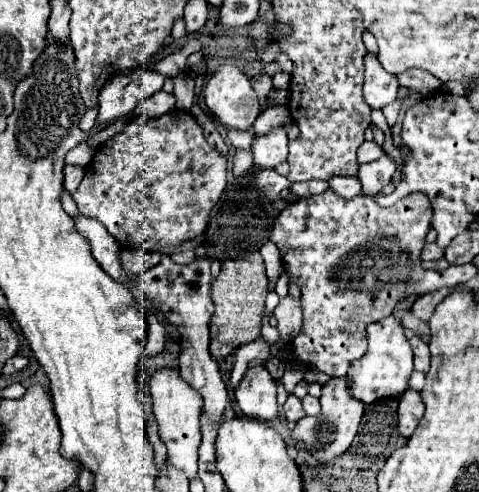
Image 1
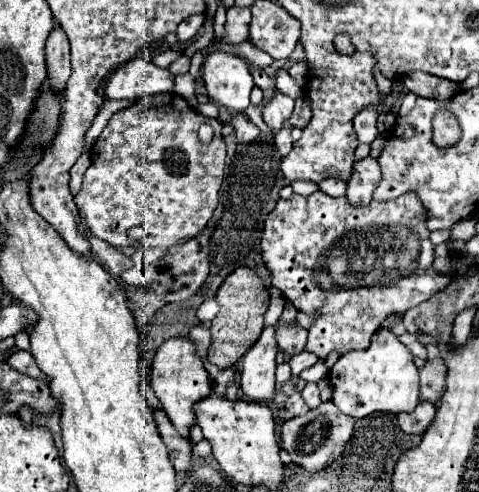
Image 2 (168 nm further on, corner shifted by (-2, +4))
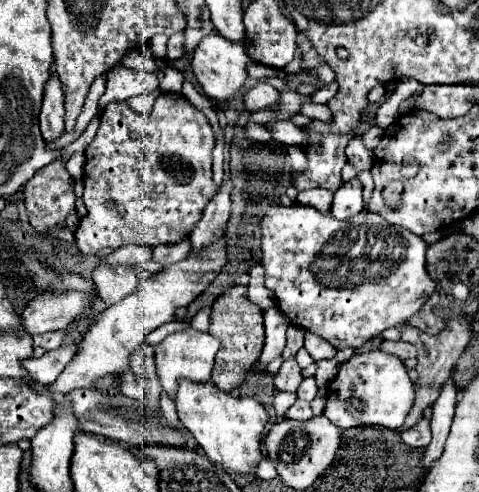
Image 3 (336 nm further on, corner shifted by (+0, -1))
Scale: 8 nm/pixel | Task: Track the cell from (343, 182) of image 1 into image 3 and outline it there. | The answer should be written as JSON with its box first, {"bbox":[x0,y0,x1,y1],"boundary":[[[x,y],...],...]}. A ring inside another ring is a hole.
{"bbox":[298,188,332,212],"boundary":[[[314,188],[314,190],[304,190],[298,194],[298,200],[300,204],[306,204],[306,206],[314,206],[316,210],[320,212],[328,212],[330,206],[332,206],[332,192],[330,190],[324,190],[324,188]]]}

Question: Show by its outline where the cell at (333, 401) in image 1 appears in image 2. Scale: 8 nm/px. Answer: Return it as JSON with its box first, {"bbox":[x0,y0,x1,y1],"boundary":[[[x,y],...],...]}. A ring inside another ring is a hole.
{"bbox":[280,401,356,473],"boundary":[[[324,401],[318,409],[310,409],[306,415],[300,419],[288,419],[284,421],[280,429],[280,445],[292,455],[292,461],[300,467],[304,467],[310,473],[326,469],[332,461],[336,461],[346,443],[350,441],[354,433],[354,423],[356,417],[346,417],[332,401]]]}

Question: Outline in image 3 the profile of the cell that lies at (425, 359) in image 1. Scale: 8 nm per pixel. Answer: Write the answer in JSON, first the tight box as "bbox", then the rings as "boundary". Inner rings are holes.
{"bbox":[380,340,416,360],"boundary":[[[398,340],[398,342],[382,342],[380,350],[388,352],[392,356],[398,356],[400,360],[416,356],[416,348],[412,344],[408,344],[408,342],[402,342],[402,340]]]}

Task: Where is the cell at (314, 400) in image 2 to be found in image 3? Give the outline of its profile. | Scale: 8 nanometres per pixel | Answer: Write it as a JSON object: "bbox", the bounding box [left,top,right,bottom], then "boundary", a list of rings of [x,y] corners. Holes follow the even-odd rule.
{"bbox":[298,376,316,402],"boundary":[[[308,376],[298,386],[298,398],[306,400],[306,402],[312,402],[314,396],[316,396],[316,380],[314,380],[314,376]]]}

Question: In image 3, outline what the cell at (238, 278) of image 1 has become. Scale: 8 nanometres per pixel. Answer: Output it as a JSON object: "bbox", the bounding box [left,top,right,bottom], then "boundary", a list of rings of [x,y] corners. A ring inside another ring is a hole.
{"bbox":[208,286,264,392],"boundary":[[[232,286],[220,298],[216,298],[216,302],[212,306],[210,330],[208,332],[222,342],[222,346],[216,354],[216,364],[212,370],[212,382],[220,390],[232,392],[234,388],[238,388],[244,382],[246,372],[252,370],[252,366],[260,358],[260,350],[264,348],[262,310],[248,300],[248,288],[246,286]]]}

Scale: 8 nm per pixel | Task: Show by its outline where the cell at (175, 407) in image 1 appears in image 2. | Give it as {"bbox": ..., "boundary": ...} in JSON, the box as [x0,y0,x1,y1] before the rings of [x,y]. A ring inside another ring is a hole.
{"bbox":[150,337,212,439],"boundary":[[[182,337],[168,339],[166,343],[160,345],[152,363],[150,385],[156,397],[160,399],[162,409],[170,417],[170,423],[174,425],[174,429],[178,429],[182,437],[190,439],[190,427],[194,425],[194,403],[198,403],[198,399],[202,401],[212,393],[212,381],[188,339],[182,339]]]}

